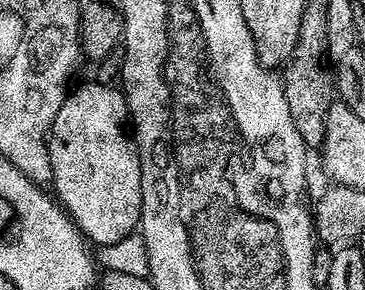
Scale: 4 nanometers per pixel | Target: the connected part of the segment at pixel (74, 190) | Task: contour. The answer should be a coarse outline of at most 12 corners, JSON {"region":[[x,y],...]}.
{"region":[[74,86],[47,142],[52,190],[101,247],[141,222],[124,94]]}

